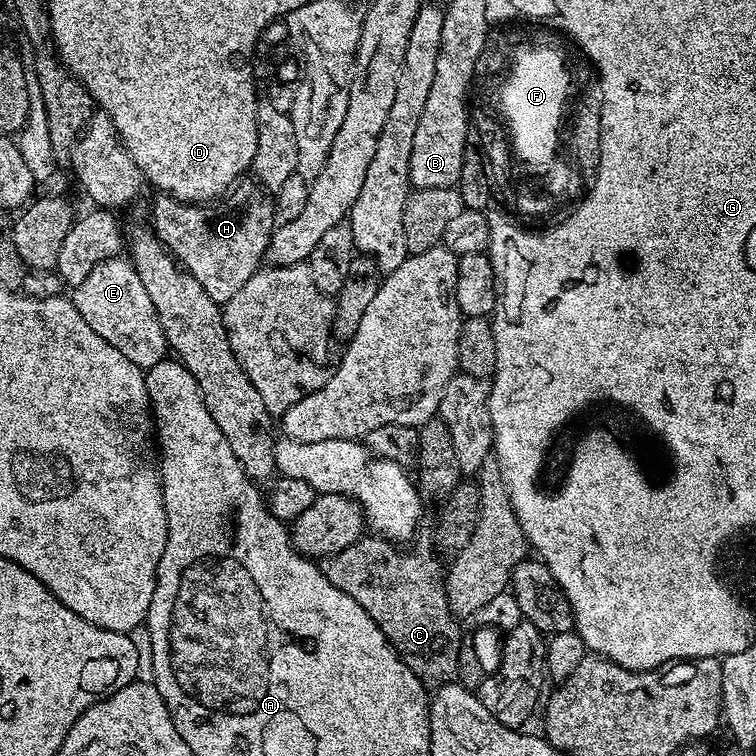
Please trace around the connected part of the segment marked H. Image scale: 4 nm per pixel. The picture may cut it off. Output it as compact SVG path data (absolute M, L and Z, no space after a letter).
M241 179L219 202L186 204L163 194L155 198L157 200L152 204L150 224L156 237L190 275L198 278L202 290L206 290L206 294L210 294L216 304L223 306L230 298L234 298L234 294L238 294L238 290L242 290L242 286L246 286L246 282L250 282L252 275L265 263L274 231L274 200L255 179Z

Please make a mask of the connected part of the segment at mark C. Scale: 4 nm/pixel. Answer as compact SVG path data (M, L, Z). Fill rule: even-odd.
M375 534L361 535L346 550L342 550L327 557L323 565L326 578L342 594L350 594L370 618L382 630L388 644L400 655L400 661L429 689L435 690L441 684L450 684L456 680L458 670L458 650L462 643L457 617L452 615L448 605L448 595L444 589L445 573L442 571L441 561L434 555L433 549L416 548L413 552L403 552L403 547L397 546L393 541L385 540L383 536Z

